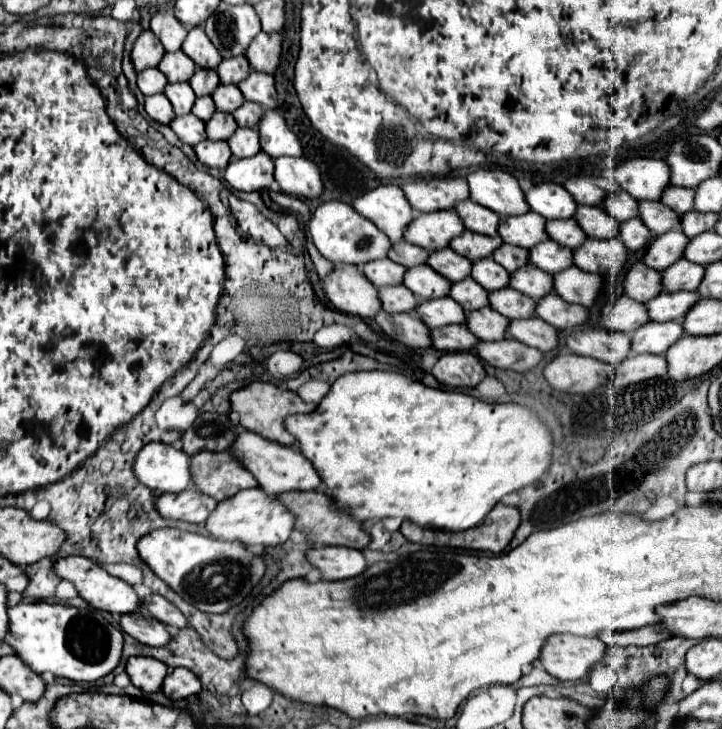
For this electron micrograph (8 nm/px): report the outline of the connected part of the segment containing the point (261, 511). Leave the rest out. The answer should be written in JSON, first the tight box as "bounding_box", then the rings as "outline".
{"bounding_box":[205,487,293,555],"outline":[[[253,487],[219,501],[215,511],[209,515],[209,521],[205,521],[205,529],[217,539],[239,541],[254,555],[261,555],[265,548],[281,545],[289,539],[293,531],[293,515],[289,515],[289,511],[285,511],[285,507],[277,503],[275,497],[269,497],[261,487]]]}

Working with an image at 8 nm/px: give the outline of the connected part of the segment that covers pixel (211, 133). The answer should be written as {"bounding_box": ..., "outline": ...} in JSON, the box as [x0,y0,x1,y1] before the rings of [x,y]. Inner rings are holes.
{"bounding_box":[207,111,237,141],"outline":[[[215,111],[211,121],[207,123],[207,137],[211,141],[227,141],[237,129],[237,123],[233,115],[225,115],[221,111]]]}

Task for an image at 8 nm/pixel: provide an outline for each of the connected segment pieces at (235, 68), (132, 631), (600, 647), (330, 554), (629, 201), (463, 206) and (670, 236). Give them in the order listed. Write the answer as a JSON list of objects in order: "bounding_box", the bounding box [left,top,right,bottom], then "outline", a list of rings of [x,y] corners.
[{"bounding_box":[217,55,249,85],"outline":[[[245,55],[241,57],[233,57],[233,59],[223,59],[221,65],[217,67],[219,79],[223,85],[239,85],[243,79],[249,77],[249,61],[245,59]]]},{"bounding_box":[119,611,169,647],"outline":[[[139,611],[121,615],[119,625],[121,625],[123,633],[131,635],[133,639],[137,639],[143,645],[161,647],[161,645],[169,643],[169,631],[165,629],[165,625],[157,623],[157,619],[147,617],[147,615],[139,613]]]},{"bounding_box":[539,635,605,681],"outline":[[[551,635],[539,655],[539,661],[543,669],[557,677],[559,681],[579,681],[587,677],[593,665],[601,663],[605,659],[605,643],[599,637],[577,637],[577,635]]]},{"bounding_box":[305,547,367,581],"outline":[[[313,547],[305,557],[327,581],[355,577],[367,567],[363,553],[349,547]]]},{"bounding_box":[605,191,639,221],"outline":[[[619,191],[615,195],[611,195],[605,201],[605,209],[619,221],[629,221],[633,217],[639,217],[639,203],[627,193],[627,191]]]},{"bounding_box":[455,199,501,235],"outline":[[[469,199],[461,201],[455,207],[455,211],[463,219],[463,223],[469,231],[479,233],[479,235],[497,235],[501,217],[495,211],[487,211],[487,207],[481,207]]]},{"bounding_box":[643,231,689,271],"outline":[[[669,231],[651,241],[643,261],[645,265],[657,271],[665,271],[669,265],[673,265],[677,259],[683,257],[687,243],[689,243],[689,237],[685,237],[683,231]]]}]

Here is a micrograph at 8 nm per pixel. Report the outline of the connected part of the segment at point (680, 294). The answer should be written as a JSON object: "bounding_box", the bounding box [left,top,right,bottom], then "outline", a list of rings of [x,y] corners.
{"bounding_box":[647,291,701,321],"outline":[[[665,291],[653,303],[647,303],[647,311],[653,321],[681,321],[699,299],[701,295],[695,291]]]}

